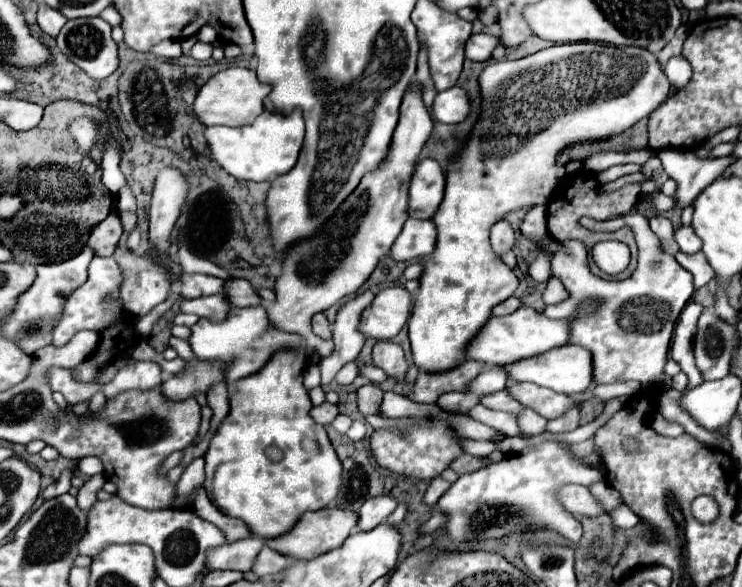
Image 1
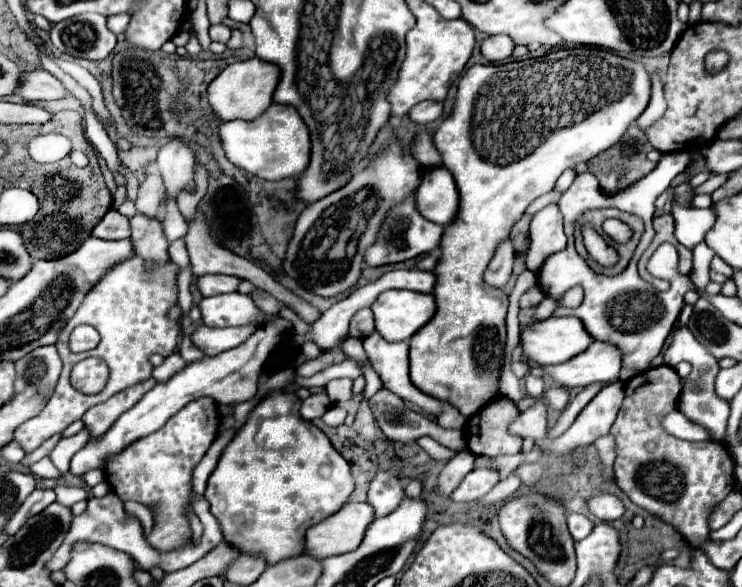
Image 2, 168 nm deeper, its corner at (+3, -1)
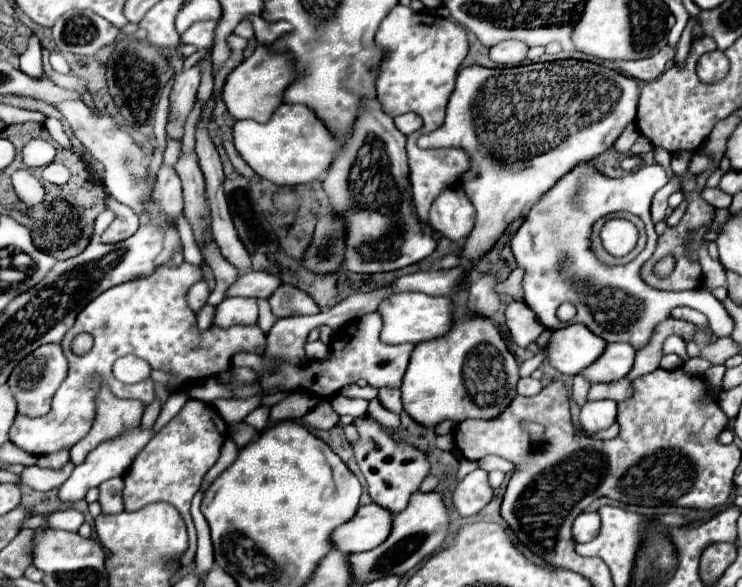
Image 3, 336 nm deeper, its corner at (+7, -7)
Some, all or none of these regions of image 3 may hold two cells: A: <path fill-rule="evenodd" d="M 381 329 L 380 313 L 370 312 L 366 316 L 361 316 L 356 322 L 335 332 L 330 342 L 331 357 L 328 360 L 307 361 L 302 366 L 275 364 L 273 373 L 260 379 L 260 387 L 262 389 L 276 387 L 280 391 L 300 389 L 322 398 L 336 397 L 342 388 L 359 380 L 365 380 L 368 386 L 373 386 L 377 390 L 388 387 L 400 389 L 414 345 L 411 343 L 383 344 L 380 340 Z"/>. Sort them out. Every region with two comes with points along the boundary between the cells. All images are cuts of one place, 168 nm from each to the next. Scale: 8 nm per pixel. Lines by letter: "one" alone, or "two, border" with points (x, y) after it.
A: one

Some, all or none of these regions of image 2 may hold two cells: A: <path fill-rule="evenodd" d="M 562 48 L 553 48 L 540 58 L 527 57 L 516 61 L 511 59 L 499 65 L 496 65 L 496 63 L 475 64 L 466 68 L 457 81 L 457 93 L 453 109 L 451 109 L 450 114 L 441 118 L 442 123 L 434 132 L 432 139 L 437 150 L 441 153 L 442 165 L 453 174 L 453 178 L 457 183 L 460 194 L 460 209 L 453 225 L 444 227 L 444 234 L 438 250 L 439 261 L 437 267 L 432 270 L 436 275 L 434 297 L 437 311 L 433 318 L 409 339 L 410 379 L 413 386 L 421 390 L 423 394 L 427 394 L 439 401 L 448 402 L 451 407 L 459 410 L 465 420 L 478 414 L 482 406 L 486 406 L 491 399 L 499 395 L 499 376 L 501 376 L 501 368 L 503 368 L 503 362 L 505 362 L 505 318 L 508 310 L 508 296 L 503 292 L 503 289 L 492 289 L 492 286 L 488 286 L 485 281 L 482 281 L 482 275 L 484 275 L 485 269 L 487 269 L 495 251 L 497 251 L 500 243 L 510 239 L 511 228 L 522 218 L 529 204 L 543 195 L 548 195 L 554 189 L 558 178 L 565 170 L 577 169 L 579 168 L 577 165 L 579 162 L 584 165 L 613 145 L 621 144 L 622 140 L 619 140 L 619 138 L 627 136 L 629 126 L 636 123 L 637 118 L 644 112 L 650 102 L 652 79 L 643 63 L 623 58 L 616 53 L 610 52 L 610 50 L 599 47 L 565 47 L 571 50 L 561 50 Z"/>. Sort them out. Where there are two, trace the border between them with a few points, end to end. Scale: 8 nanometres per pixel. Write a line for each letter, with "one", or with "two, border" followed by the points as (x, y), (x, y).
A: one

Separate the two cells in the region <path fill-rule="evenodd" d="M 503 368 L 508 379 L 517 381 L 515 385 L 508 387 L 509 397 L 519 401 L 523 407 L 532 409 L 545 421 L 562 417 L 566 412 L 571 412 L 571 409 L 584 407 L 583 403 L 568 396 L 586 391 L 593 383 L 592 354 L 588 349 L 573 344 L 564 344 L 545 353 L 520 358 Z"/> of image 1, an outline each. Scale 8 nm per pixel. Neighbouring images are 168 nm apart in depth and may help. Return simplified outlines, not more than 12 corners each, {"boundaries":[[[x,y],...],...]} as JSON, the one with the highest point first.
{"boundaries":[[[564,344],[504,365],[508,379],[568,396],[593,383],[592,354]],[[516,382],[509,397],[545,421],[584,407],[564,393]]]}

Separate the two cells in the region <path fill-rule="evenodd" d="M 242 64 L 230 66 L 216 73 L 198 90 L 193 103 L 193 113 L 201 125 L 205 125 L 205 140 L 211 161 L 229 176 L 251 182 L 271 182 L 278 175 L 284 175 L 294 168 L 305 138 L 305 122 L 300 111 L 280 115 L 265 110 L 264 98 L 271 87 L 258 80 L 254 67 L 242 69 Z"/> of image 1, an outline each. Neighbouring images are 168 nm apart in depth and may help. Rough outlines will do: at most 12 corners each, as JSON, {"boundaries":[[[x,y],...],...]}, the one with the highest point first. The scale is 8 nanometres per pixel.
{"boundaries":[[[242,64],[198,90],[201,125],[245,127],[265,111],[270,85]],[[300,111],[205,130],[229,176],[271,182],[294,168]]]}

